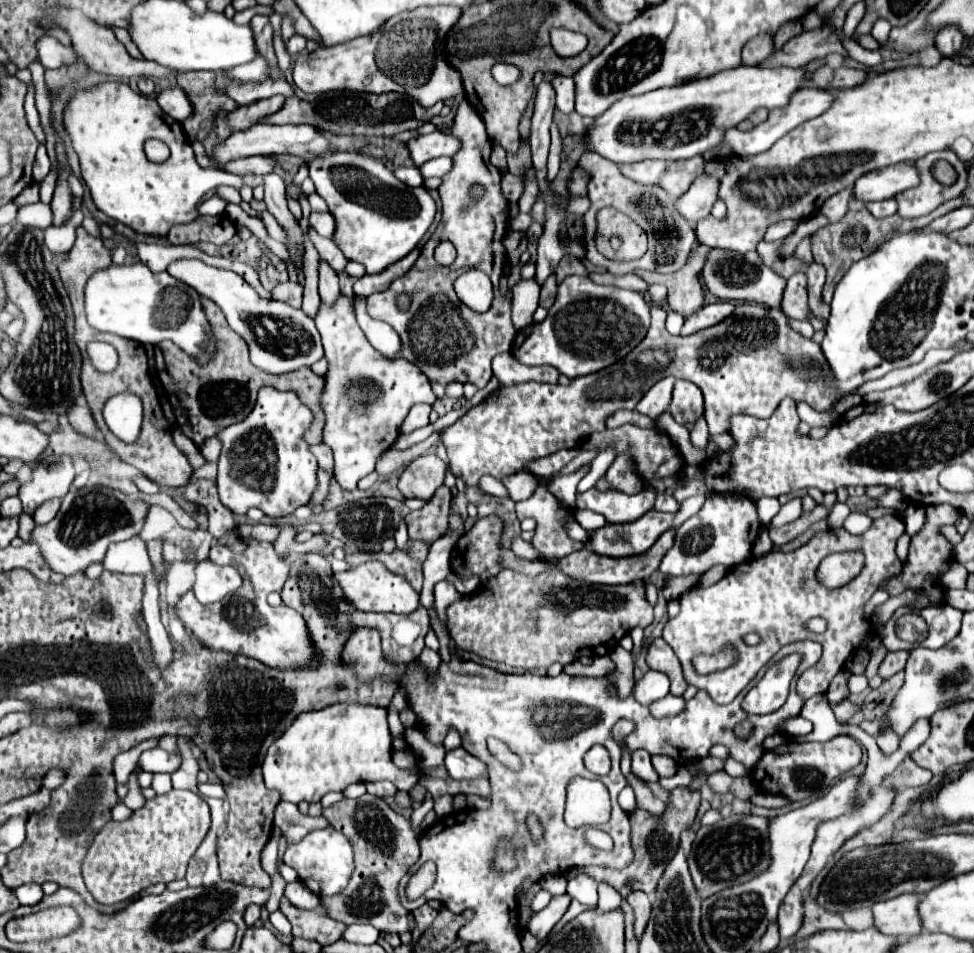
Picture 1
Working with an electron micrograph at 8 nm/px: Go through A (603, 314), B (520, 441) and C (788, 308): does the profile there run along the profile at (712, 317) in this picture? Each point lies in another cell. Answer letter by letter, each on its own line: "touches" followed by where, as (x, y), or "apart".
A: apart
B: touches (712, 325)
C: apart

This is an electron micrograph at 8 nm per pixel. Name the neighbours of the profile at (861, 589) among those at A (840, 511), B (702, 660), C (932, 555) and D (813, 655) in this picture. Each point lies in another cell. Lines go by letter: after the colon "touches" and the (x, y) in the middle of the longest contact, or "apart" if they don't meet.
A: touches (833, 529)
B: touches (713, 653)
C: touches (894, 576)
D: touches (783, 646)

